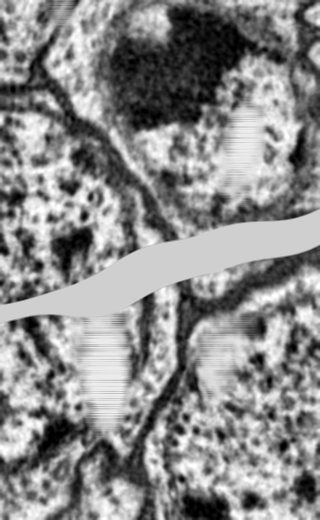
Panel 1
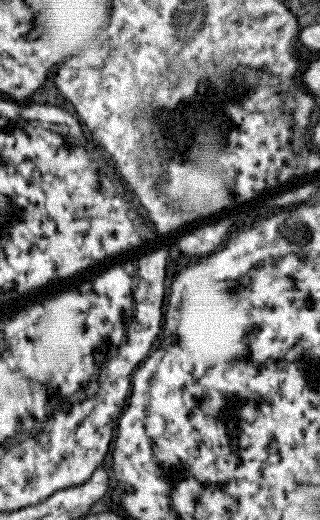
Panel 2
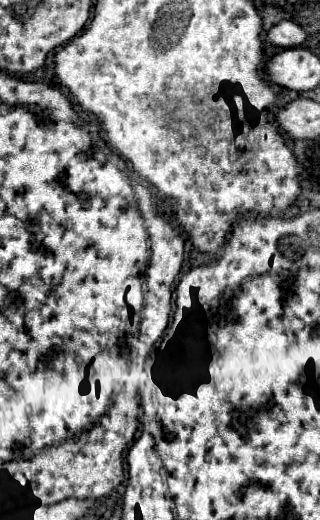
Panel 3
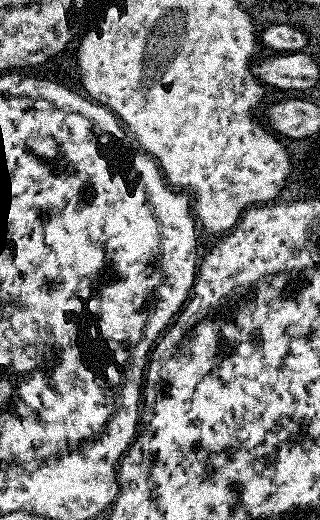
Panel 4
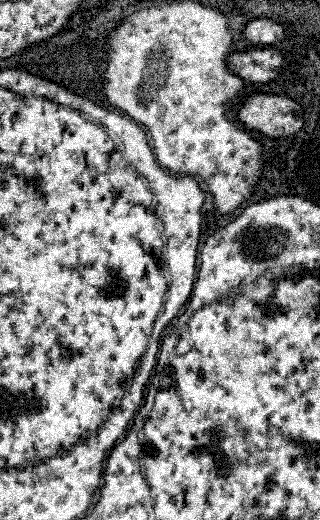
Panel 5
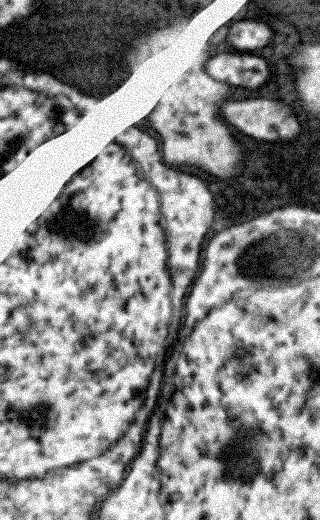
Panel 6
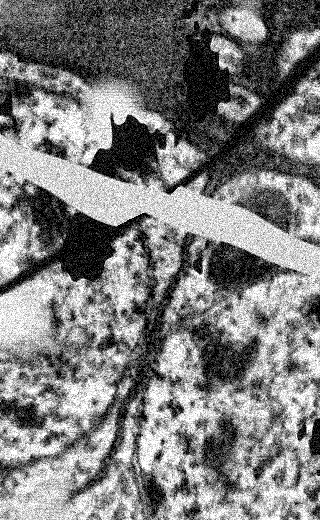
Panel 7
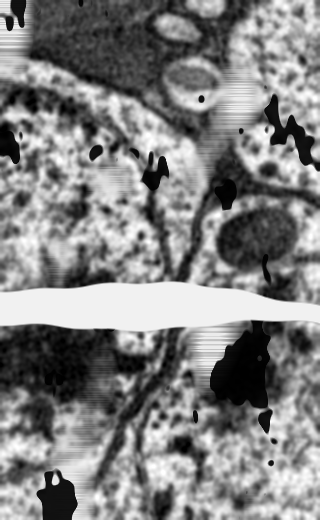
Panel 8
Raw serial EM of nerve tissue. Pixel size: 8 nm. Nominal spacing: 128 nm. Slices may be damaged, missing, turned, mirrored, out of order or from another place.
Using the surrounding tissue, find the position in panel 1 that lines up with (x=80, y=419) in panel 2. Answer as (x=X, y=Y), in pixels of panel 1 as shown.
(x=94, y=450)

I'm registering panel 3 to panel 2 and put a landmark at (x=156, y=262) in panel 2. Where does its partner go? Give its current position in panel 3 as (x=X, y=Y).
(x=163, y=283)

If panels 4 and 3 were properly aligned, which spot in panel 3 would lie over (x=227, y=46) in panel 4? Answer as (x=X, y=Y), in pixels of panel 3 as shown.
(x=217, y=49)

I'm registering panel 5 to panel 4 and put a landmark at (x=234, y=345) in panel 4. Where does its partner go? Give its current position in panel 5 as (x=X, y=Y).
(x=230, y=343)

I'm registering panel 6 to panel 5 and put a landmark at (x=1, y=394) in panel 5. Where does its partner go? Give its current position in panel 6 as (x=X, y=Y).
(x=14, y=410)

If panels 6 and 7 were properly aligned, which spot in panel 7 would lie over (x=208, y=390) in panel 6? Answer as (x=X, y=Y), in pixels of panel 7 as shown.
(x=191, y=388)

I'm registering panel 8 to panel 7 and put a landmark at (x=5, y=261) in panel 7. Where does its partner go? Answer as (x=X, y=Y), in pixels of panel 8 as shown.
(x=3, y=210)

